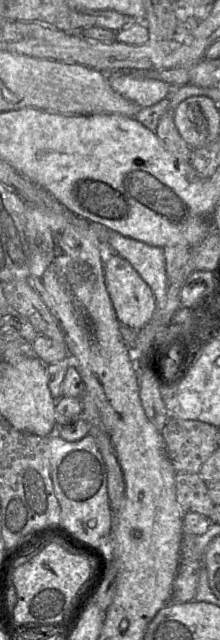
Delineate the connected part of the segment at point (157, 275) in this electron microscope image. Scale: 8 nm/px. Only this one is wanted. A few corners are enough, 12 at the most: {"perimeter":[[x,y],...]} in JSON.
{"perimeter":[[109,231],[109,247],[166,300],[163,249]]}

